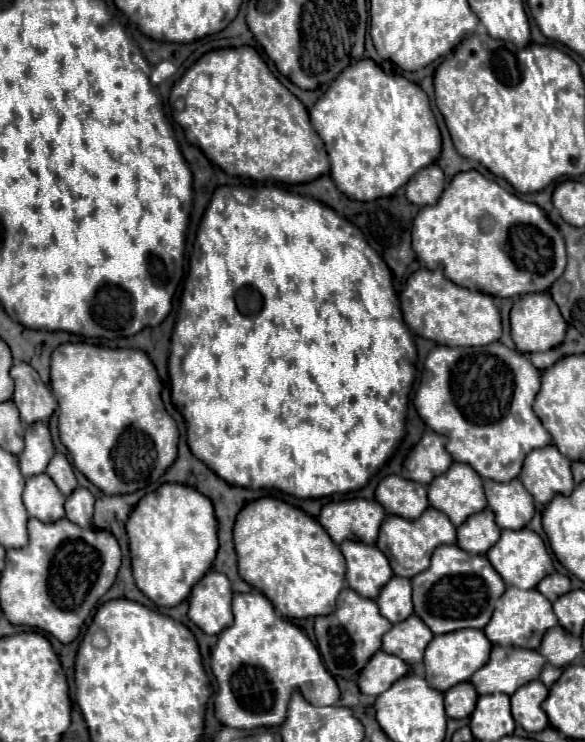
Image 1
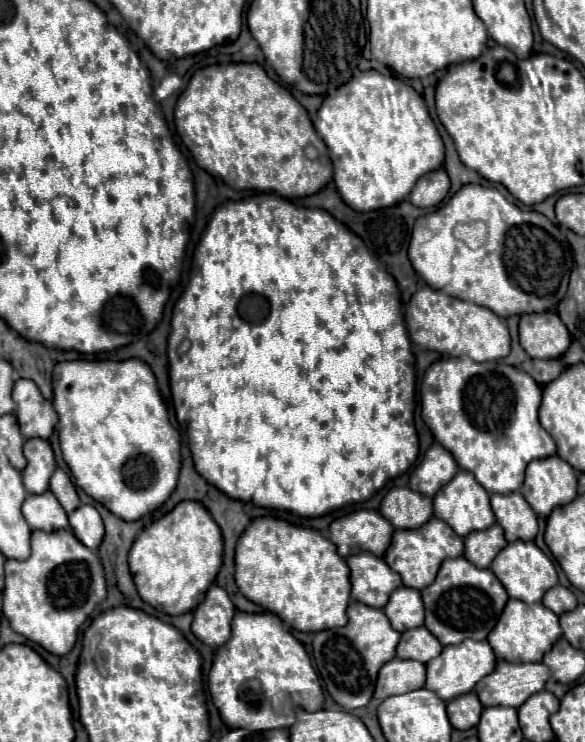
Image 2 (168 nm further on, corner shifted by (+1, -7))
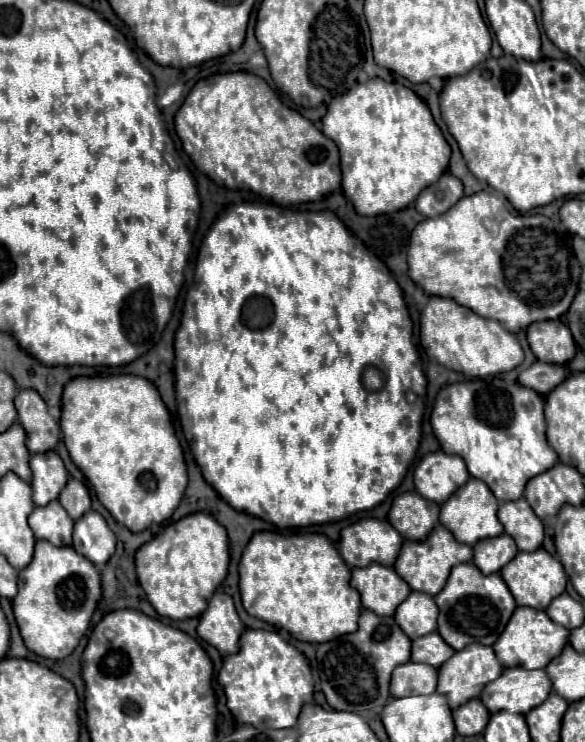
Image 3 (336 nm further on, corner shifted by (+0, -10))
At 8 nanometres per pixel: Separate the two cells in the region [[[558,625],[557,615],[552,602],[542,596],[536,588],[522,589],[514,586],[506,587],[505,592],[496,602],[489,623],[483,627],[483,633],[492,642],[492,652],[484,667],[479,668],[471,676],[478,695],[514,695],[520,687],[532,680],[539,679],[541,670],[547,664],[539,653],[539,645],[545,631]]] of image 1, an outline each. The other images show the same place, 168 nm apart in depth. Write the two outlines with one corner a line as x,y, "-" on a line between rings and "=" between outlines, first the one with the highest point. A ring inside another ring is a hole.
508,586
497,600
489,623
482,629
492,645
538,650
545,631
557,625
558,619
552,602
542,596
536,588
522,589
=
492,645
492,652
488,662
484,664
484,667
474,672
470,682
473,684
478,695
502,694
510,697
520,687
524,687
527,683
532,683
532,680
539,679
541,670
546,664
546,659
544,656
541,656
538,650

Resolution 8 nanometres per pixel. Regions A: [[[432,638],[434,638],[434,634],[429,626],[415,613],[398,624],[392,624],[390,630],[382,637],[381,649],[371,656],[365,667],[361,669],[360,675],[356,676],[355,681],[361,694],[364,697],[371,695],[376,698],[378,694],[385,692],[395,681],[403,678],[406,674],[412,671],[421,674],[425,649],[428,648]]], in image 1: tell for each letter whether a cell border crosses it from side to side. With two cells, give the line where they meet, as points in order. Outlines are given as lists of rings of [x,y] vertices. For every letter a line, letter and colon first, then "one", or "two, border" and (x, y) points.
A: two, border (380, 649), (397, 655), (412, 670)

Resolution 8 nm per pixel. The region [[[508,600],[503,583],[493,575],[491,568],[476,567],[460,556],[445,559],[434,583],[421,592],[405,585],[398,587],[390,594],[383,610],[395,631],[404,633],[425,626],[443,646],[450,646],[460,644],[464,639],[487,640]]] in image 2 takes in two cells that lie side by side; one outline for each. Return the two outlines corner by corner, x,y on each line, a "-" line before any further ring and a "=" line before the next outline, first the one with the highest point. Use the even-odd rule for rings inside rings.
464,556
445,559
432,585
422,589
425,608
424,626
443,646
462,643
464,639
487,640
509,600
504,585
491,568
483,569
=
401,585
390,594
389,601
383,610
392,628
399,633
424,626
425,608
418,589

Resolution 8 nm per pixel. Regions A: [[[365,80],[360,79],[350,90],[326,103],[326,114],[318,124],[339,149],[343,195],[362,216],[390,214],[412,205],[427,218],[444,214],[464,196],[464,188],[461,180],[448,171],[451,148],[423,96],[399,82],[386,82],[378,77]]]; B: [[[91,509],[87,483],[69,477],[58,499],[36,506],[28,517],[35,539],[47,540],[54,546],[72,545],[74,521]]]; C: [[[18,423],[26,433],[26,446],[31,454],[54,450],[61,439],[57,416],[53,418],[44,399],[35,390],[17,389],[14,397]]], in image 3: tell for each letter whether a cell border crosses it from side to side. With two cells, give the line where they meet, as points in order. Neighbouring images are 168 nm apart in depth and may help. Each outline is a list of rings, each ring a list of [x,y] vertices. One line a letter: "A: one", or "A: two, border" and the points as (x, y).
A: two, border (447, 171), (433, 183), (430, 183), (413, 200), (414, 204)
B: two, border (58, 499), (60, 505), (73, 521)
C: one

